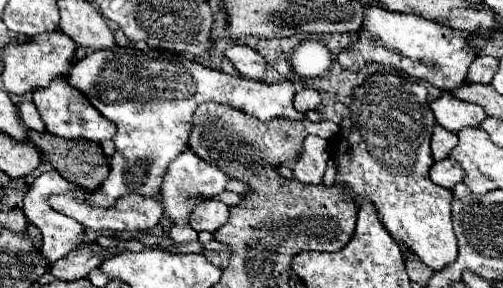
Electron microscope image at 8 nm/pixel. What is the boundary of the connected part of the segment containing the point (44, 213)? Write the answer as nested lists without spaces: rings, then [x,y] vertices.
[[[49,171],[49,173],[43,173],[43,175],[39,175],[39,177],[33,179],[33,183],[29,185],[29,189],[25,193],[25,199],[23,199],[23,203],[25,203],[23,205],[25,217],[27,217],[27,221],[31,221],[41,231],[41,235],[43,235],[43,253],[45,253],[45,259],[49,259],[51,263],[55,263],[57,259],[65,257],[67,253],[71,253],[77,247],[79,249],[89,247],[89,243],[83,243],[81,241],[83,235],[85,235],[83,225],[77,225],[77,221],[73,221],[73,219],[69,219],[69,217],[65,217],[65,215],[49,209],[47,199],[53,193],[73,193],[73,195],[81,195],[81,187],[65,181],[57,171]]]

